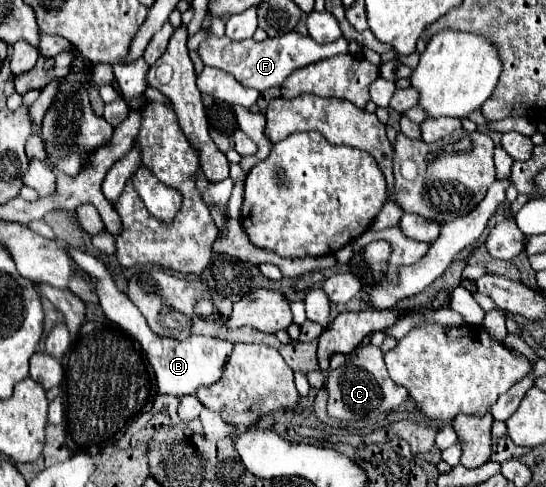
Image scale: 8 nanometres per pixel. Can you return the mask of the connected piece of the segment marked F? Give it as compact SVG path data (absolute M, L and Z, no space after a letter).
M295 31L283 35L283 37L275 37L275 39L265 39L261 43L253 41L253 39L245 39L245 41L231 41L227 39L227 35L223 37L215 37L213 33L207 35L207 39L197 47L197 53L201 57L201 61L205 65L223 69L227 73L231 73L235 79L239 79L239 83L253 87L257 91L265 91L269 87L277 87L281 85L293 71L317 63L321 59L339 55L339 53L347 53L349 51L349 41L345 37L339 37L337 43L315 43L309 35L299 35Z

